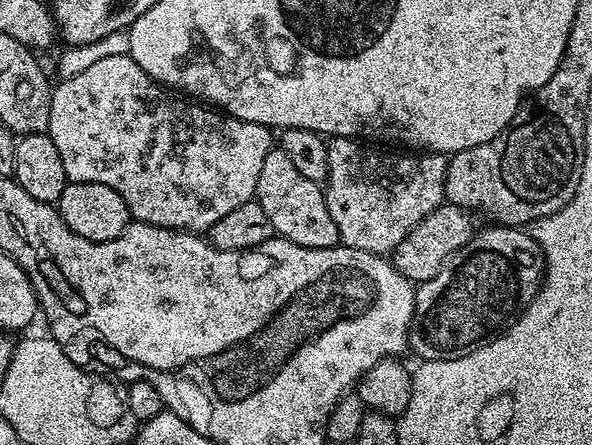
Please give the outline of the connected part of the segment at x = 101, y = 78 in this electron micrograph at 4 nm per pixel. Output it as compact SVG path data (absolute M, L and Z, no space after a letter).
M109 55L109 59L101 59L98 63L92 63L86 71L81 71L81 75L62 78L58 83L60 85L56 84L51 91L51 106L49 107L49 123L46 134L53 139L53 144L61 155L61 163L65 163L65 175L68 182L97 179L101 183L113 187L113 191L124 195L159 193L158 225L166 229L184 231L210 230L211 225L217 223L217 219L222 219L225 215L229 215L229 211L241 207L241 203L254 198L257 175L261 175L261 166L265 164L265 155L269 155L269 151L273 147L273 133L268 126L242 121L229 116L218 108L208 107L206 104L196 103L194 100L176 95L170 88L160 85L158 81L145 75L145 71L141 71L141 67L137 67L137 63L129 55Z

